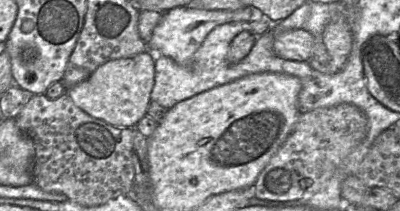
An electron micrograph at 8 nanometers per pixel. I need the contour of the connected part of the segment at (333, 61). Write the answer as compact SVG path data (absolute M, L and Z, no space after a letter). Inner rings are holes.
M343 16L334 17L325 27L320 40L329 53L329 62L321 64L311 58L308 60L309 65L313 69L327 74L340 71L348 59L353 41L352 32L346 19Z

